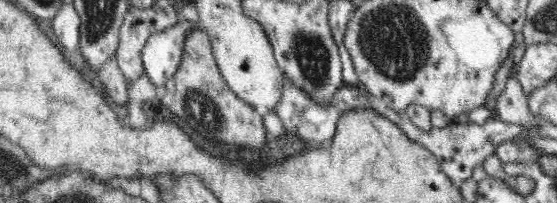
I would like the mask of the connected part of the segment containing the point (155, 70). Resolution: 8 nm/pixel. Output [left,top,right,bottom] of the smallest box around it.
[142,18,200,85]

